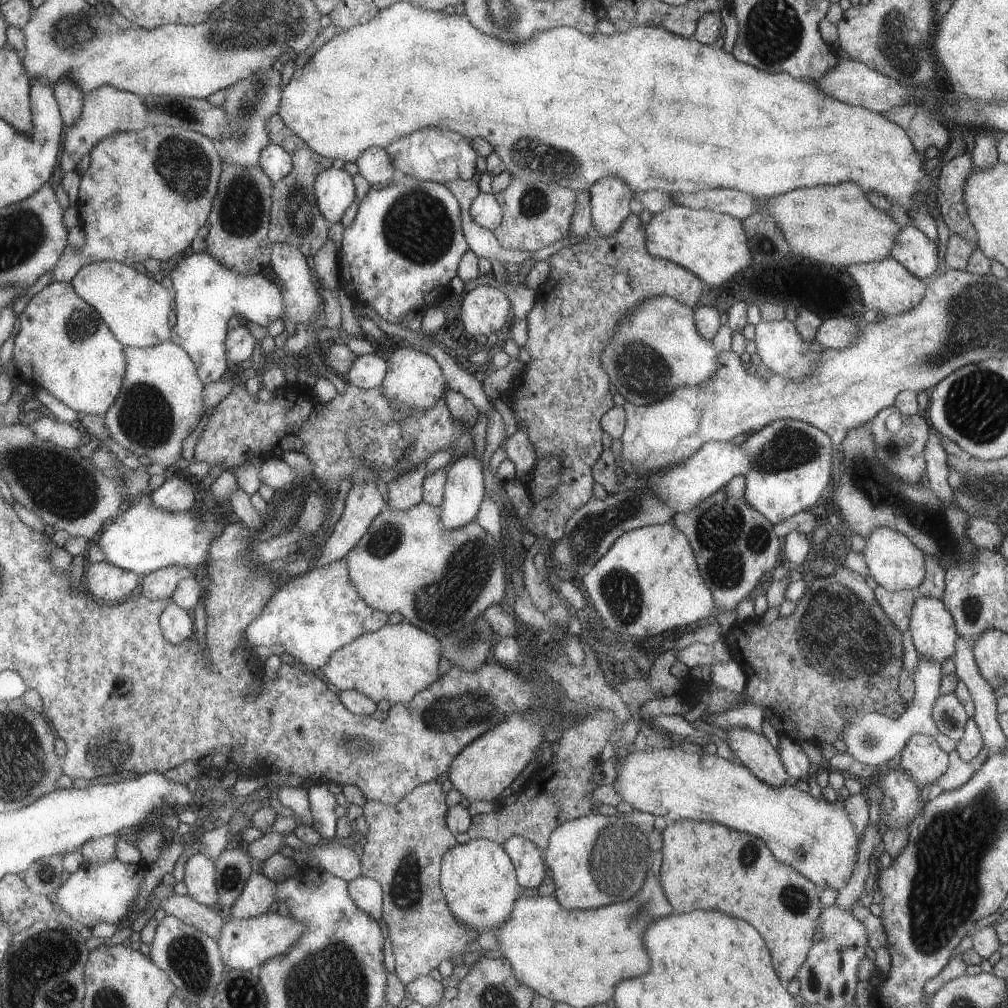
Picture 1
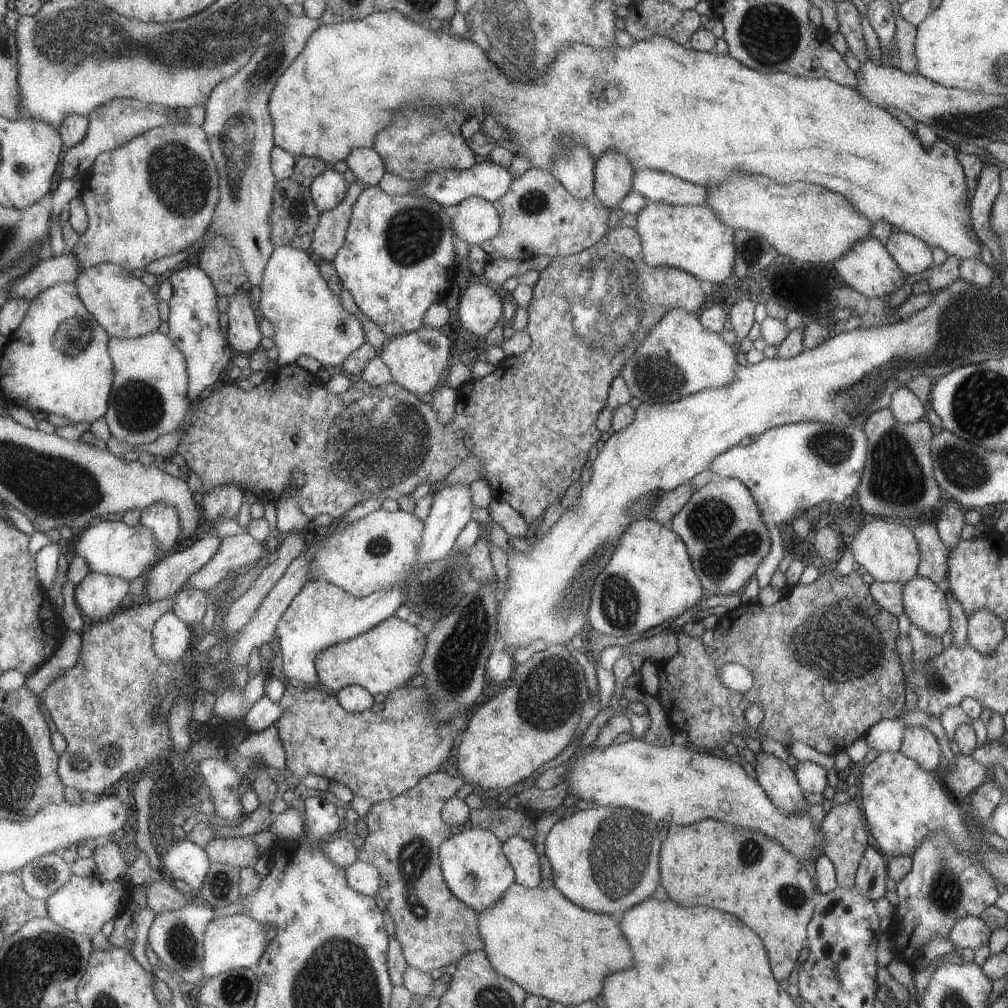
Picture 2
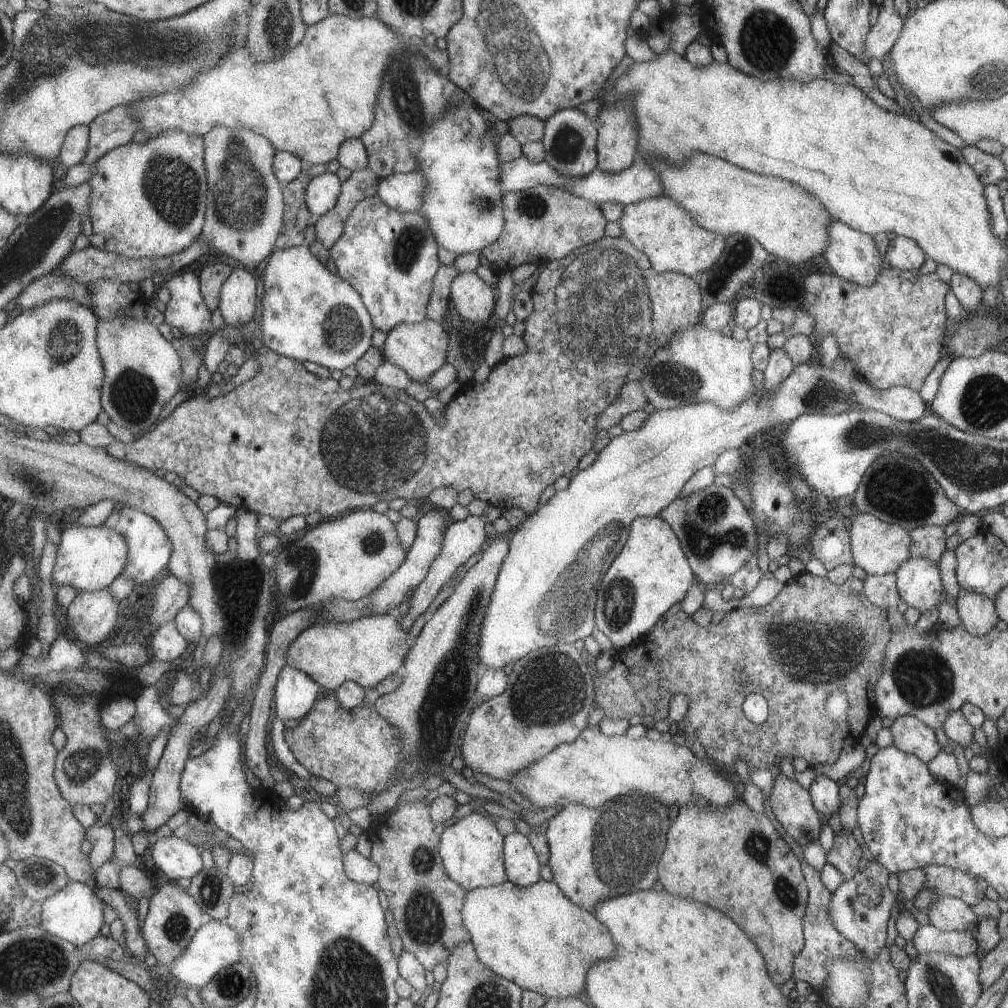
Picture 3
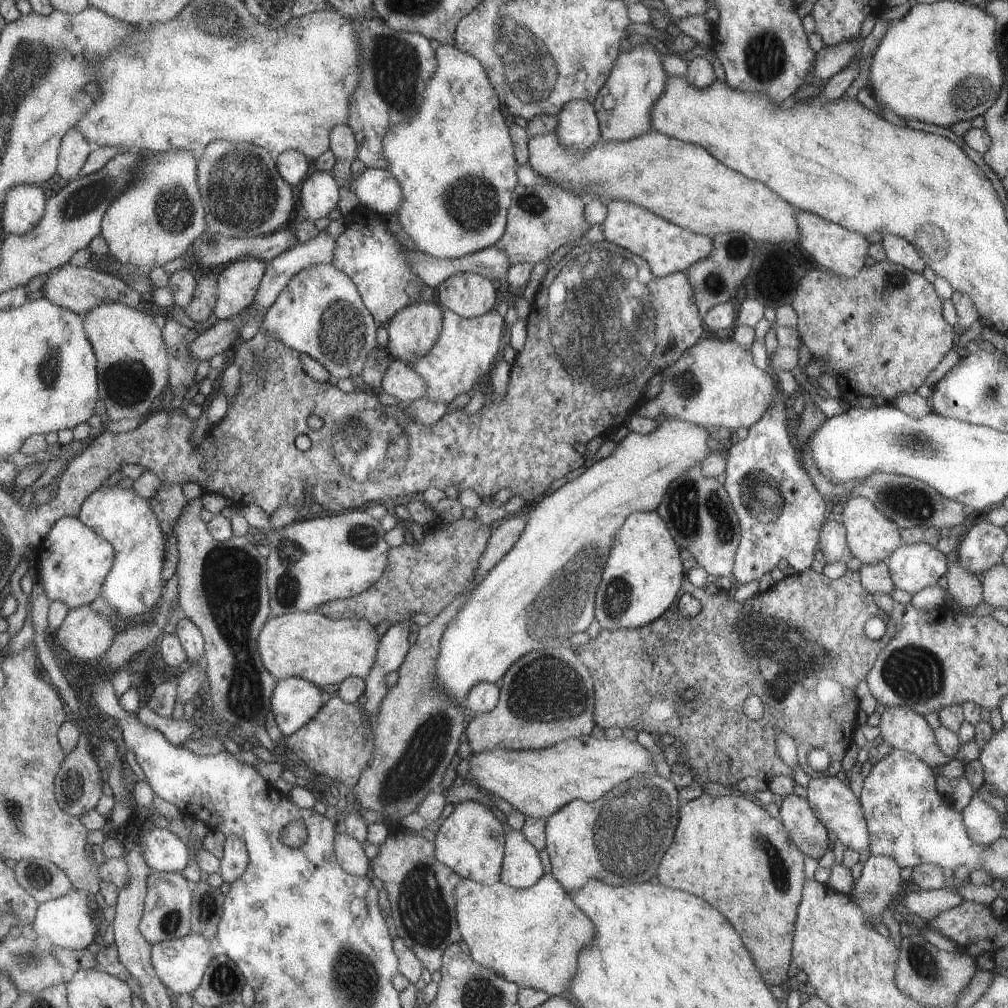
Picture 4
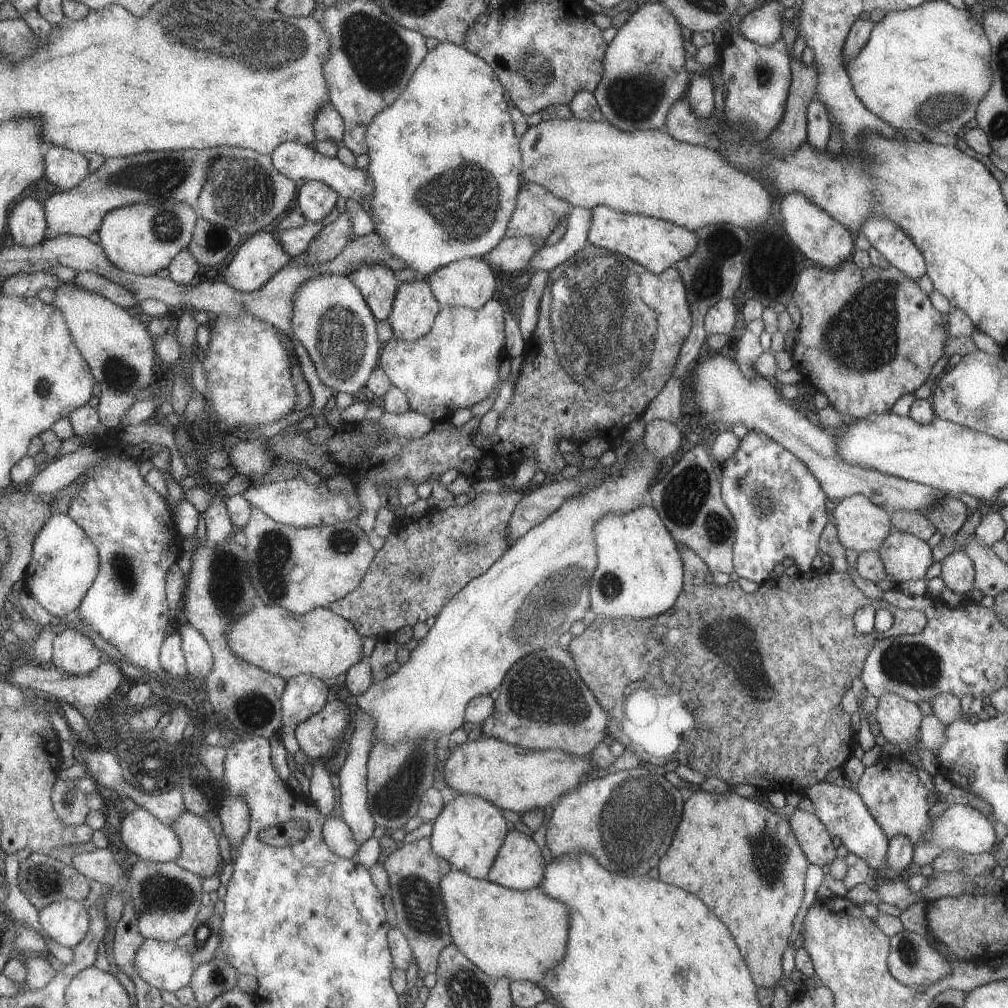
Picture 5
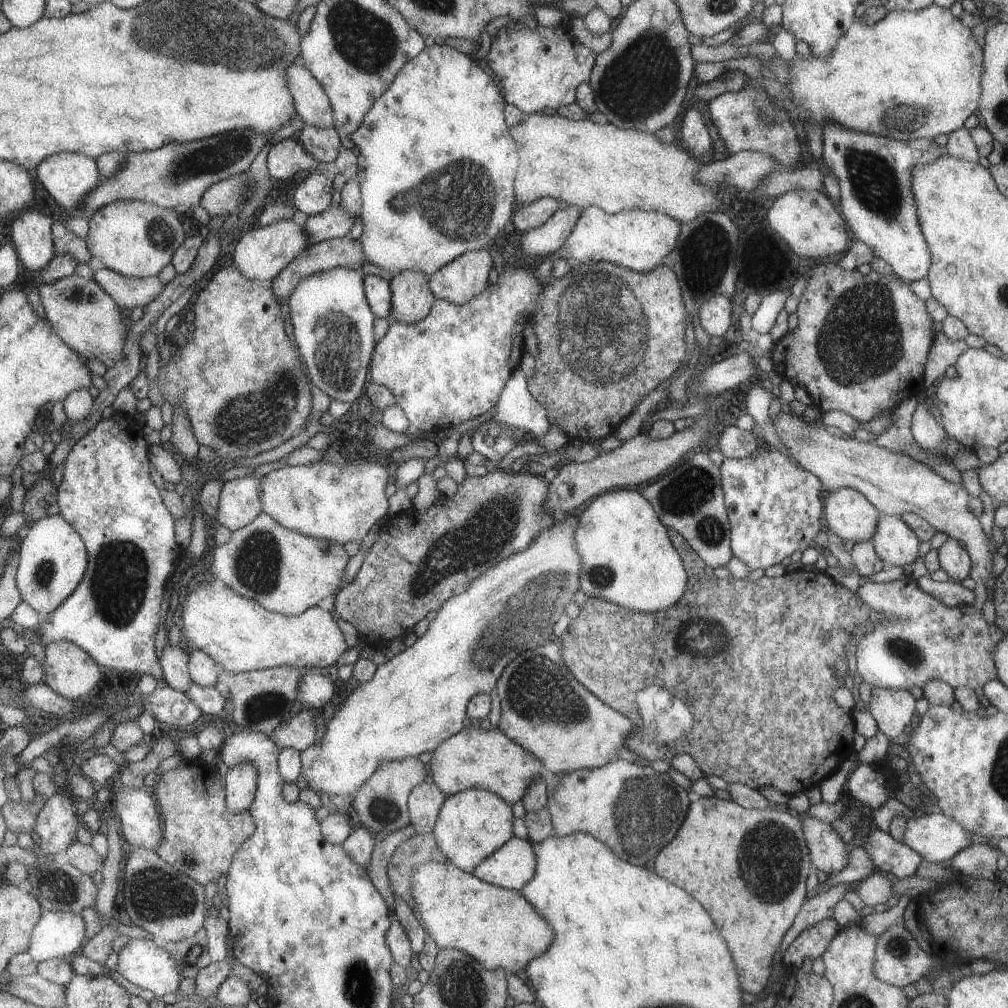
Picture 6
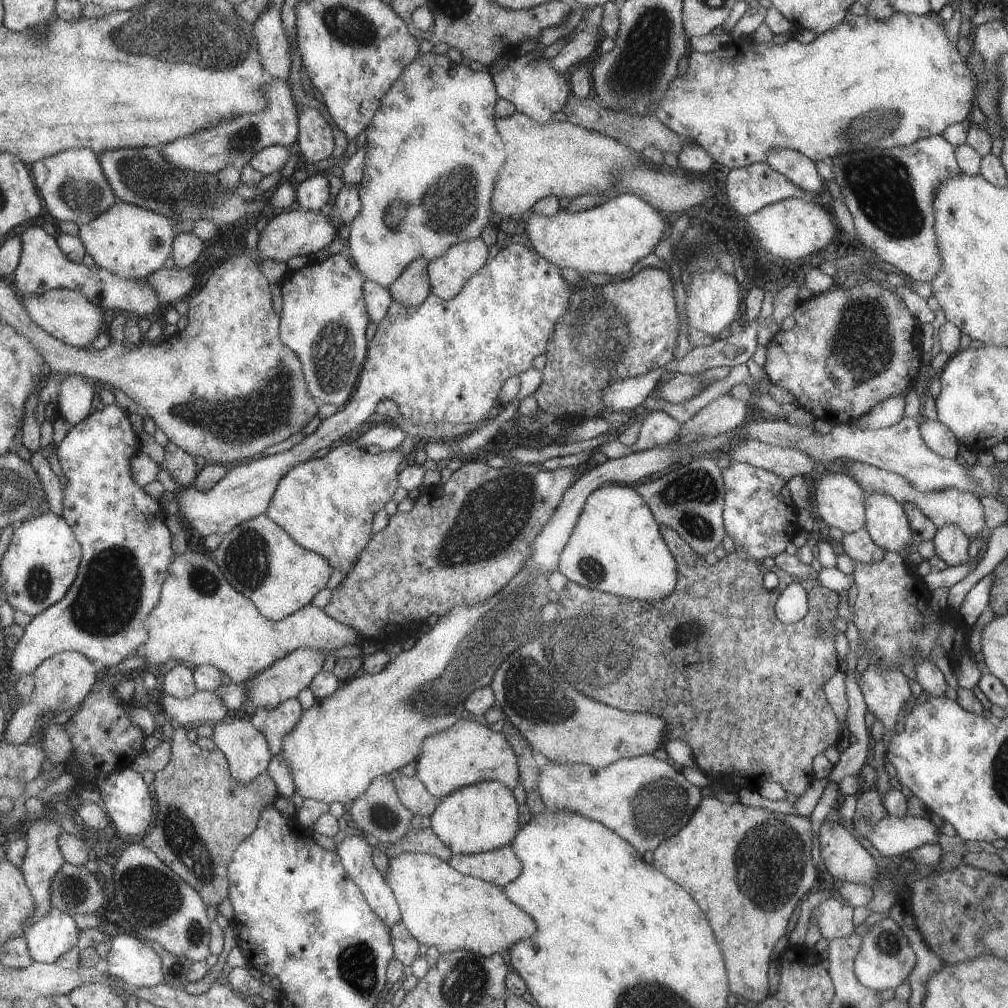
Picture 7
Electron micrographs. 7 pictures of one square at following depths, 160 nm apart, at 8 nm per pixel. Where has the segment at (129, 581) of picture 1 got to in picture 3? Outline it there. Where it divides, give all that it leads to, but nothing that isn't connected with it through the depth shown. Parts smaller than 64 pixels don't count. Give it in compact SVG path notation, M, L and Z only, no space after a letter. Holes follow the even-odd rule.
M109 587L95 591L78 591L65 610L67 622L82 645L95 646L113 638L119 620L119 602Z

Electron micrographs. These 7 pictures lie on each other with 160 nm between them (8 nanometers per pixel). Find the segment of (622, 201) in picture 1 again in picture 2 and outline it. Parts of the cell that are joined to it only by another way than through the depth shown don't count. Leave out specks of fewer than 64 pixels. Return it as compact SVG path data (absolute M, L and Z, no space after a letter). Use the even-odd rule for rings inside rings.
M614 150L605 151L594 162L592 194L609 210L632 190L634 168L625 155Z

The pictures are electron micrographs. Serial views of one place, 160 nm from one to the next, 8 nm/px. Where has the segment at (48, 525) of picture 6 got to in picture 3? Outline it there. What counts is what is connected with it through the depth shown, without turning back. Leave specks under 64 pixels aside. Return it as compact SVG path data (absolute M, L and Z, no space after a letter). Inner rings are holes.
M75 523L63 525L52 571L53 584L56 587L68 584L77 592L107 588L126 569L129 549L125 536L103 524L98 527L81 527Z

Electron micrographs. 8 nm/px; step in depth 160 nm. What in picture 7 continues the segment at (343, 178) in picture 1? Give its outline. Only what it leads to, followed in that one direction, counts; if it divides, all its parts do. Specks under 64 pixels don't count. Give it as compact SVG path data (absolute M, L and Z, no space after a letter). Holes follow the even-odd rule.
M321 174L309 176L295 190L295 205L306 211L326 209L328 198L329 183Z

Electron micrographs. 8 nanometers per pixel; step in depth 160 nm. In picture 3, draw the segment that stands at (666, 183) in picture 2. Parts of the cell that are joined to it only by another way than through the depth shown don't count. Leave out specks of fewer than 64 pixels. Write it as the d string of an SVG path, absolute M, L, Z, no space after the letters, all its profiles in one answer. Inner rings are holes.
M575 108L555 112L544 121L544 131L540 140L544 146L544 160L532 163L521 156L501 163L499 166L501 190L515 192L540 184L553 185L598 205L604 202L628 205L663 196L664 185L657 171L639 155L635 155L631 166L618 173L606 173L596 167L597 129L595 118L587 118Z

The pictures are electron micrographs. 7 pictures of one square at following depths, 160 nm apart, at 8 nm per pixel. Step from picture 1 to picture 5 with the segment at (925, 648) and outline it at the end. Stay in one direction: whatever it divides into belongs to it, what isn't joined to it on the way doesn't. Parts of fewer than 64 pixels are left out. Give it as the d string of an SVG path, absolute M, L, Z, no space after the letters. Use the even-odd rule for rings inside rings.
M891 531L888 534L888 538L884 540L878 553L883 563L884 571L891 576L896 585L900 582L905 582L905 580L924 580L925 571L933 562L932 548L925 541L899 531Z

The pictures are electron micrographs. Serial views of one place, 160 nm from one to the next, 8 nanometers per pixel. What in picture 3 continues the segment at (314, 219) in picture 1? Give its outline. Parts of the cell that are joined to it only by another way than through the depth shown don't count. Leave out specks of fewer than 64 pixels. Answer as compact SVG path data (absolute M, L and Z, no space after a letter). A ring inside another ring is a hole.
M304 164L295 179L282 185L283 216L274 249L283 250L303 244L303 234L313 220L304 199L309 180L307 170L310 167L311 165Z

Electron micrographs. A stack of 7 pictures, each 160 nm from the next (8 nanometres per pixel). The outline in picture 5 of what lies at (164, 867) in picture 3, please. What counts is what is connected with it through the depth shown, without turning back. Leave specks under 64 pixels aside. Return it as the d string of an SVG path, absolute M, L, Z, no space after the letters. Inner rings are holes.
M145 807L129 813L120 828L128 850L145 861L173 863L181 856L182 844L175 829Z

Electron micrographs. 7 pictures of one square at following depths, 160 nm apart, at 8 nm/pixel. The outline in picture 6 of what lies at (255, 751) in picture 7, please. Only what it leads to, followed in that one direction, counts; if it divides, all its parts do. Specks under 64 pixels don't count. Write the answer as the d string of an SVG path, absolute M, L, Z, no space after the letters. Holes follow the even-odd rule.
M249 763L229 767L224 777L227 808L233 813L249 808L256 789L256 768Z

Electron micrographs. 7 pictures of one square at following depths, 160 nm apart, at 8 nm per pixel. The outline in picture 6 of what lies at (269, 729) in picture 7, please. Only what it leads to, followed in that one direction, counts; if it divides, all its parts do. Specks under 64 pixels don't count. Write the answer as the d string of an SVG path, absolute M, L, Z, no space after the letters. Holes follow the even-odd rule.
M301 709L286 723L277 725L268 735L277 748L291 747L299 752L304 751L315 742L315 713Z

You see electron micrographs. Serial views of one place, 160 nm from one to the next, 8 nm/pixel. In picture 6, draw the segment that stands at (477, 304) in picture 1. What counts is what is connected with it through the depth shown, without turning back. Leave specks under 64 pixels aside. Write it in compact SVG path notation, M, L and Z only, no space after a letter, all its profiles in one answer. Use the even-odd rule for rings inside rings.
M487 250L469 251L432 272L428 287L435 299L462 305L484 290L489 270L491 256Z

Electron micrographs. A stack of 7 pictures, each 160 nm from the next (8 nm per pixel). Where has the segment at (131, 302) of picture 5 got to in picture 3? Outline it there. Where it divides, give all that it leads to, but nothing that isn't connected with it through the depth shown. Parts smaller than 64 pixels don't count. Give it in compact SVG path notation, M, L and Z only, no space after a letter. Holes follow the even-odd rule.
M61 274L39 277L33 281L16 299L16 304L21 310L43 306L46 302L61 297L77 299L80 303L92 308L89 285L67 279Z

